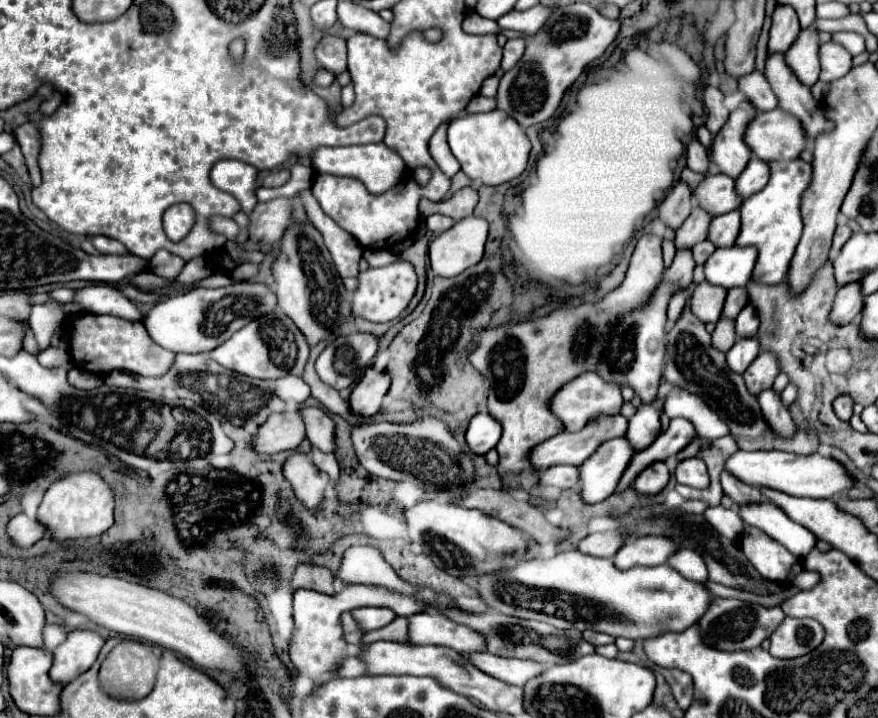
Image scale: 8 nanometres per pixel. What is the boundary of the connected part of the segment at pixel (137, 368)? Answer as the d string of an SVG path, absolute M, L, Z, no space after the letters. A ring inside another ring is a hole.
M82 312L68 318L64 322L64 330L70 338L70 356L74 364L82 370L90 370L100 376L112 370L126 370L140 376L160 376L174 362L174 354L152 342L142 322Z

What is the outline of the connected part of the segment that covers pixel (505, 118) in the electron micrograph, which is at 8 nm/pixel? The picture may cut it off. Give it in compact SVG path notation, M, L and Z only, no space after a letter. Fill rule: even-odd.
M492 110L486 114L462 114L448 126L448 144L452 154L462 166L462 172L476 180L476 184L498 186L526 170L530 156L530 140L518 122L502 110Z

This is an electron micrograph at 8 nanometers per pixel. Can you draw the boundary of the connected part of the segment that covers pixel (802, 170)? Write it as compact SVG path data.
M800 158L770 162L770 170L772 174L770 174L768 184L760 192L746 198L744 204L740 206L742 228L736 240L736 246L756 246L758 248L758 260L754 266L752 280L758 280L762 284L782 282L782 278L786 278L788 274L790 260L802 236L800 202L812 178L812 166Z

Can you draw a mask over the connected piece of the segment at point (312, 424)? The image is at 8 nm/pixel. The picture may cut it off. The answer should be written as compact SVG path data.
M304 408L302 418L306 422L308 440L322 452L336 452L336 424L320 408Z

